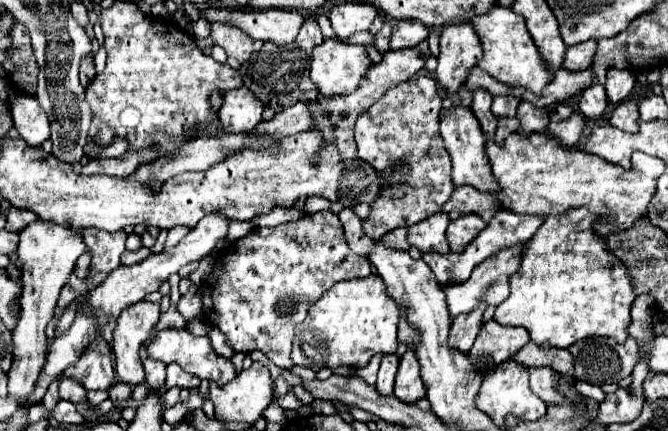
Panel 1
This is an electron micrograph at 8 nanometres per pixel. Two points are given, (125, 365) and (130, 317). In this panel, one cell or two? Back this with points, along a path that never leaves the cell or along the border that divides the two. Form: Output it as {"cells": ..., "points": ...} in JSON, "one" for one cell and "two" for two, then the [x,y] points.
{"cells":"one","points":[[130,352]]}

